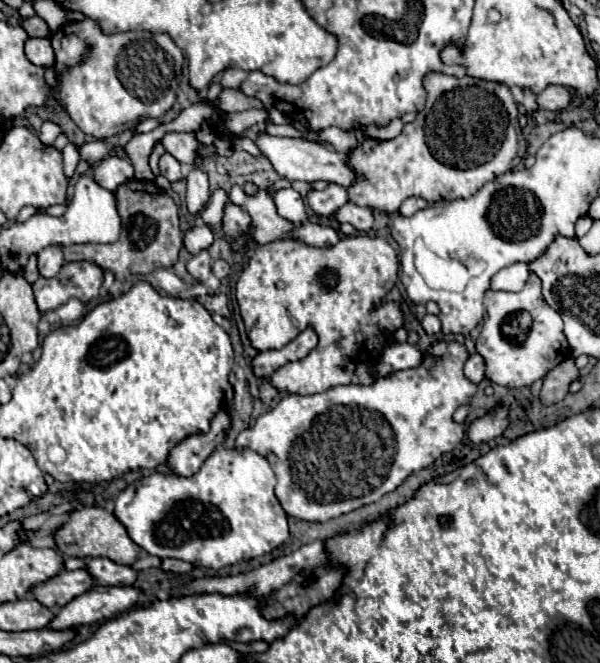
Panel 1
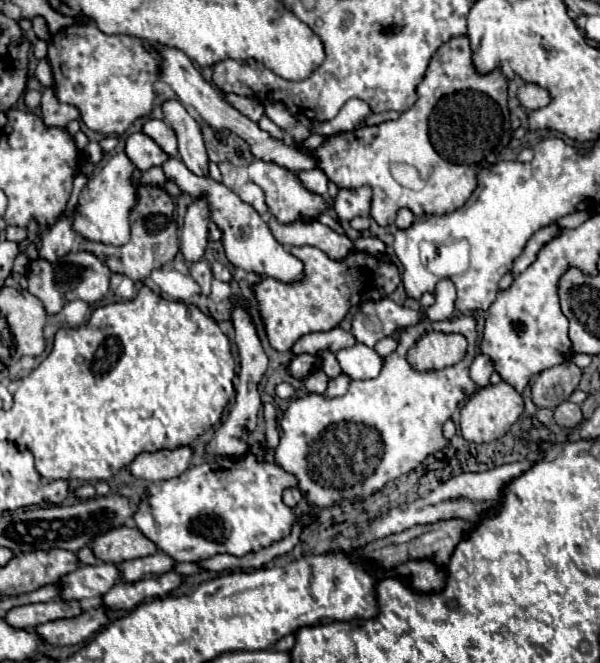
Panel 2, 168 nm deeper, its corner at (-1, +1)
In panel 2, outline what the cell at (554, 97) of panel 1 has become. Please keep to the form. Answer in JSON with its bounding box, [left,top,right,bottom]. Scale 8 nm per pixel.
[518,84,550,110]

